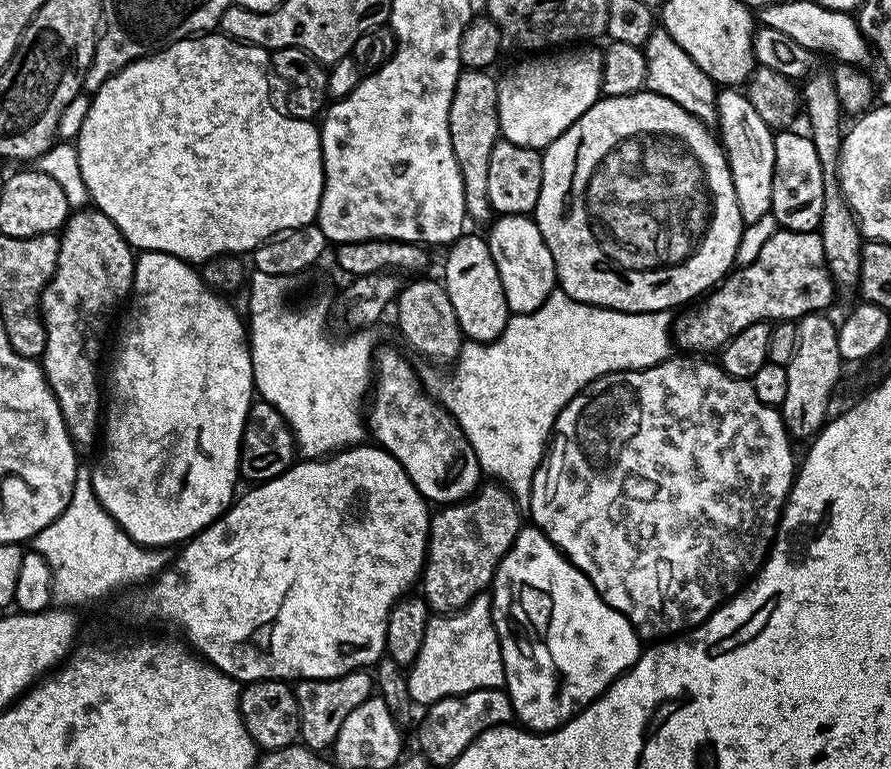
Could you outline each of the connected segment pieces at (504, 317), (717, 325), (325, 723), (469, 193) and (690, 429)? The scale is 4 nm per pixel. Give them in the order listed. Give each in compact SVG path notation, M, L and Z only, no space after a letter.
M465 234L458 237L447 249L448 257L444 260L444 277L442 283L446 294L450 294L450 302L454 306L454 314L458 314L458 326L461 333L468 340L477 340L479 344L488 344L491 340L497 340L506 330L506 322L509 318L506 294L502 290L502 278L498 278L498 266L494 266L494 258L490 254L490 246L483 235L471 236Z
M778 230L758 250L758 258L754 262L737 267L724 277L722 283L715 290L709 291L706 298L701 299L693 312L688 312L684 317L677 319L674 324L674 340L677 345L689 348L692 354L715 353L723 348L734 334L746 330L759 320L779 322L781 320L799 321L801 316L807 316L810 312L824 312L827 304L831 302L832 295L838 291L834 283L828 263L826 262L826 250L822 244L819 231L814 232L786 232Z
M357 670L332 680L300 680L295 690L300 711L300 740L306 748L328 750L336 743L338 730L342 730L342 722L346 722L350 710L358 710L373 695L374 676L371 671Z
M482 68L461 71L454 86L454 98L450 102L450 146L454 146L454 158L462 174L464 210L469 221L477 220L484 225L494 216L490 202L490 154L494 154L494 146L501 139L498 122L500 86L497 77L492 77L492 74Z
M669 358L653 368L609 372L579 392L556 419L546 459L532 483L532 497L527 509L532 515L531 523L550 538L552 545L560 549L575 568L590 578L602 599L622 613L648 642L698 627L755 577L772 551L776 529L780 527L780 515L788 503L788 491L798 468L797 457L792 457L793 441L779 407L758 402L758 394L754 394L751 383L726 374L719 363L707 364L704 358L688 359L692 360Z

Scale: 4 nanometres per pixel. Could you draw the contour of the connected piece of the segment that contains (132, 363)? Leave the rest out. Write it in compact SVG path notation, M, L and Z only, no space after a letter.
M141 251L136 256L136 273L134 274L134 282L132 283L135 295L131 297L130 304L133 304L132 313L128 316L128 325L124 328L124 333L120 336L120 349L116 352L116 357L112 360L112 369L109 370L108 376L106 372L106 419L102 424L102 444L104 440L104 449L100 452L100 457L96 460L96 465L91 465L90 471L92 473L92 489L98 498L100 505L110 514L110 518L114 518L114 522L118 522L118 526L122 526L122 530L126 530L126 534L131 538L135 544L142 544L145 548L159 548L163 549L164 544L176 544L187 542L194 536L200 535L203 528L207 528L233 503L234 495L232 491L238 485L238 477L240 475L240 443L242 442L242 434L244 433L244 423L248 417L248 411L254 399L254 385L252 382L252 354L248 342L248 333L246 331L245 321L235 309L232 308L231 303L223 295L217 294L204 284L204 279L200 277L199 271L189 261L180 260L177 256L171 256L165 252L146 252Z

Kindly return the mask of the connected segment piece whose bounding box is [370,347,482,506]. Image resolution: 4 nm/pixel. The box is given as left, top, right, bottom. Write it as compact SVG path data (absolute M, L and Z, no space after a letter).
M383 348L374 356L374 391L370 396L371 439L398 458L410 482L414 482L425 500L436 506L466 500L482 484L480 463L470 442L444 405L429 393L429 397L424 393L411 362L400 352Z

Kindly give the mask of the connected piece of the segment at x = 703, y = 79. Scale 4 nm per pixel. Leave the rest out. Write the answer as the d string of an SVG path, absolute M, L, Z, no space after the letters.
M654 30L650 38L644 43L644 57L646 58L646 70L648 71L647 87L659 96L670 98L682 110L686 110L692 116L697 116L705 124L712 126L717 123L717 85L711 78L696 65L694 58L670 38L670 34L663 30Z

